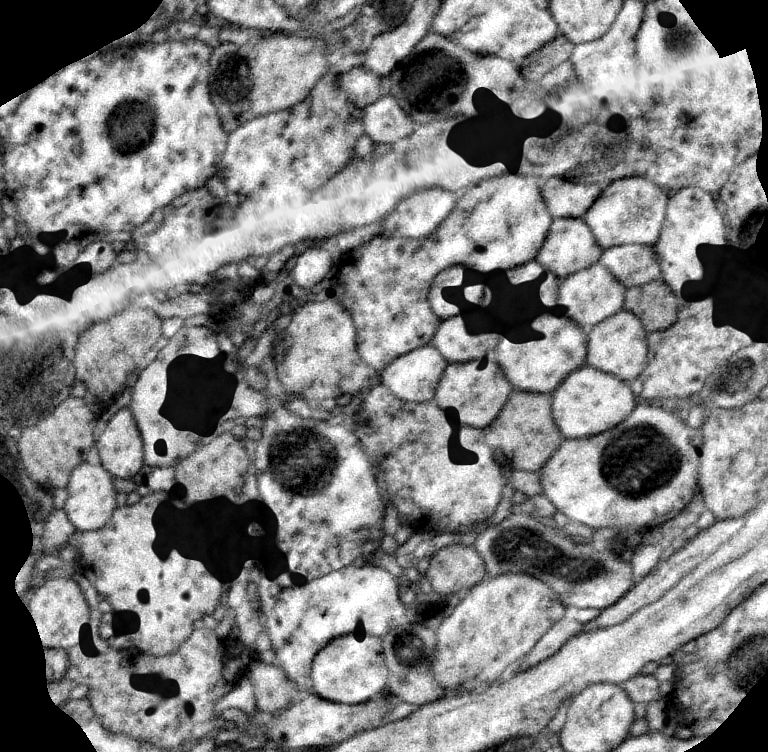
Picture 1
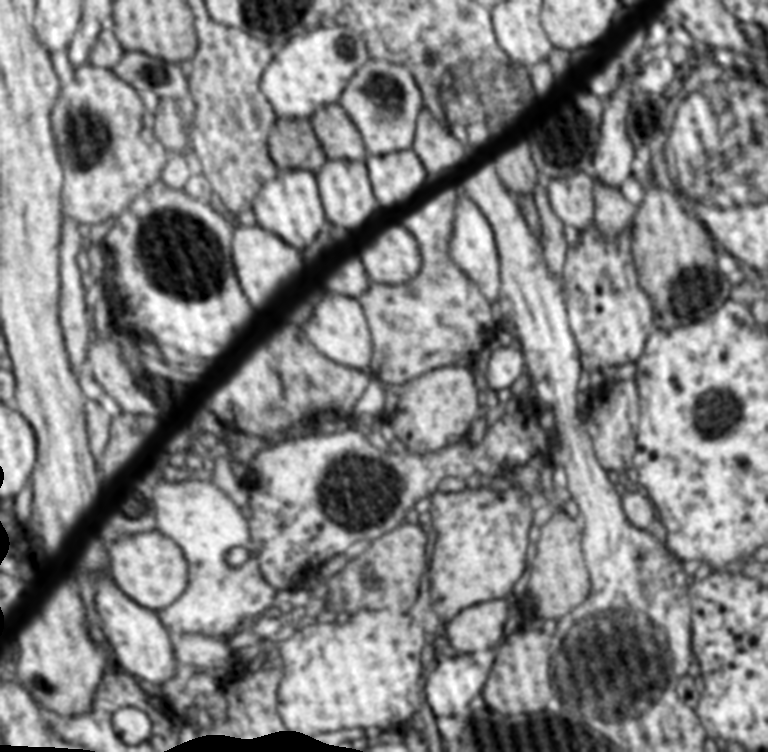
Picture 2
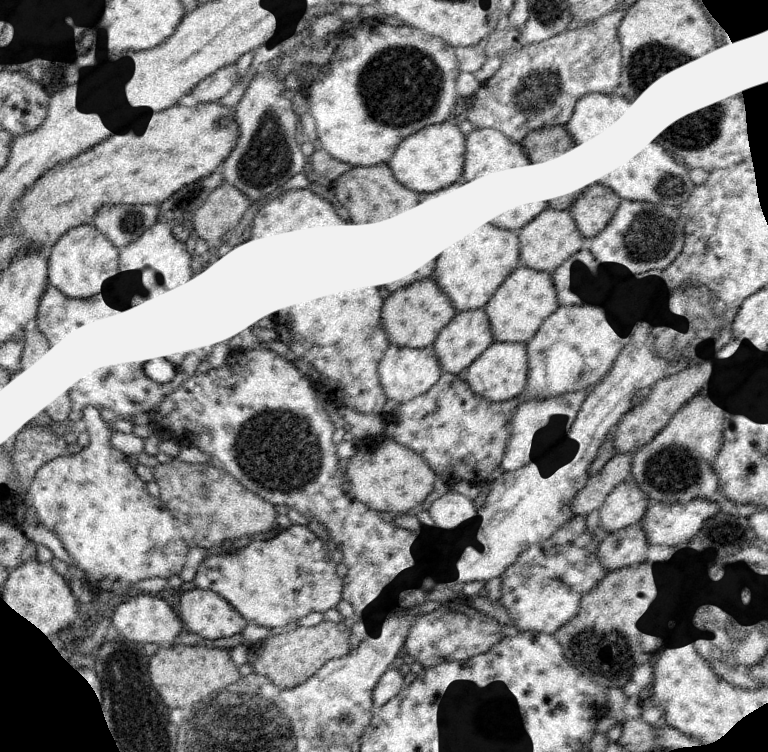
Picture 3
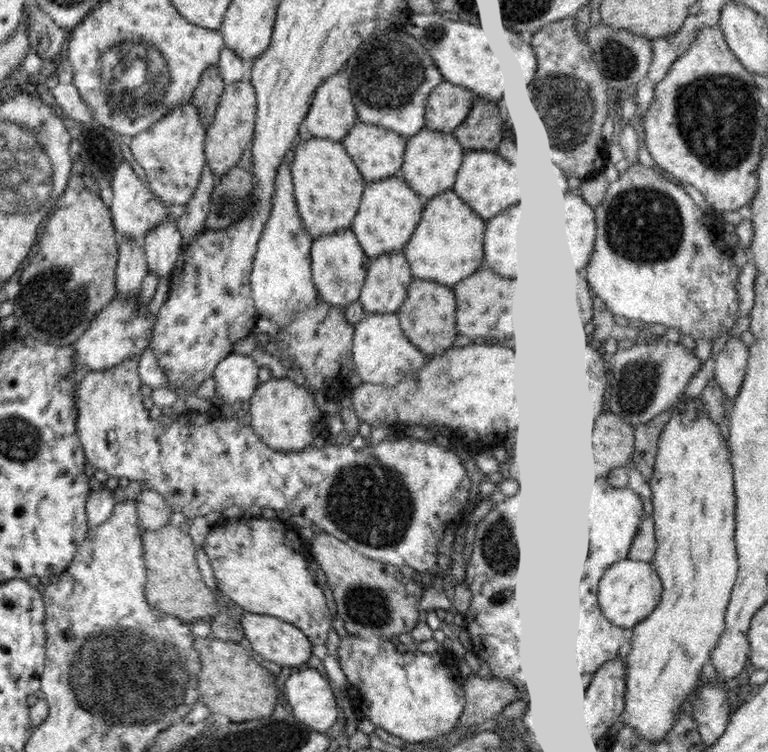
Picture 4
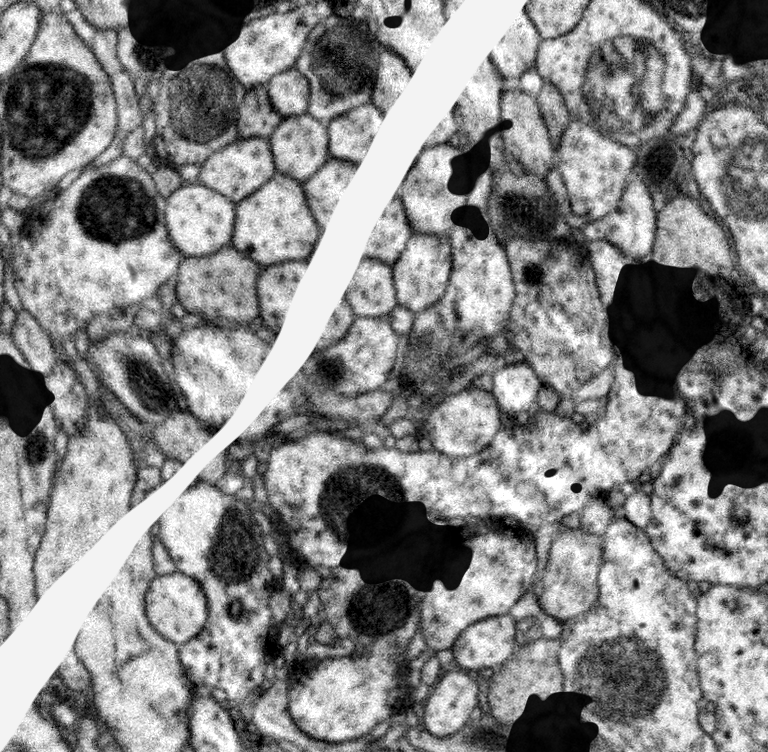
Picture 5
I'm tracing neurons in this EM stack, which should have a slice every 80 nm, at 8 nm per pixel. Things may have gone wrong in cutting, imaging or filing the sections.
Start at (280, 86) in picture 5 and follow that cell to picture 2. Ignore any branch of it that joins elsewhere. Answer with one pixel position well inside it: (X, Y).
(335, 134)

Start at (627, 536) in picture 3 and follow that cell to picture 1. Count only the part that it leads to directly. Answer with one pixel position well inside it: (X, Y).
(360, 87)

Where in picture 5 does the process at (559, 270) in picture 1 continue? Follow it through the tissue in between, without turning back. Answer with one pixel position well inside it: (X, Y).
(352, 136)

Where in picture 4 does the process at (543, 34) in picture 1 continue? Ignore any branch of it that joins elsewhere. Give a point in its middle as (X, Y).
(134, 59)

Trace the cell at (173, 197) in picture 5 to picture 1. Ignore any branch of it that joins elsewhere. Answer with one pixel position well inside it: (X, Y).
(587, 402)

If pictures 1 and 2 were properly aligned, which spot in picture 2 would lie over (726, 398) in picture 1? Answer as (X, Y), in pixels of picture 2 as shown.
(173, 140)

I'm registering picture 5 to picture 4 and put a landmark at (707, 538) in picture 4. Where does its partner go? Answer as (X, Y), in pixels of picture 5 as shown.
(74, 532)

